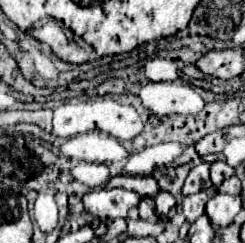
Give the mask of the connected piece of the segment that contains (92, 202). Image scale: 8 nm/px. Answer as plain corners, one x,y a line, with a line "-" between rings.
94,189
84,195
84,209
100,219
126,217
132,207
140,203
140,195
126,189

